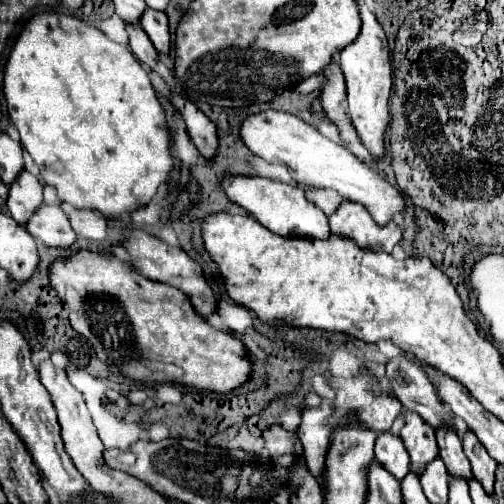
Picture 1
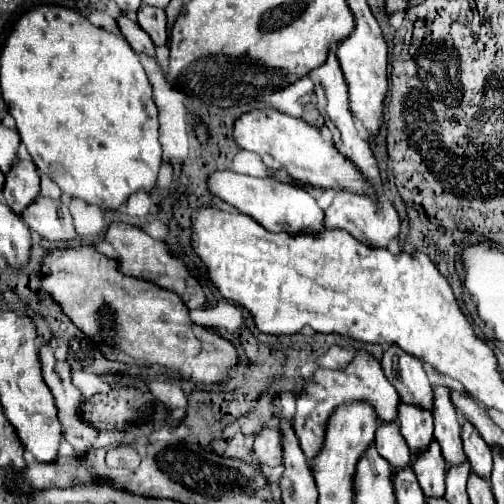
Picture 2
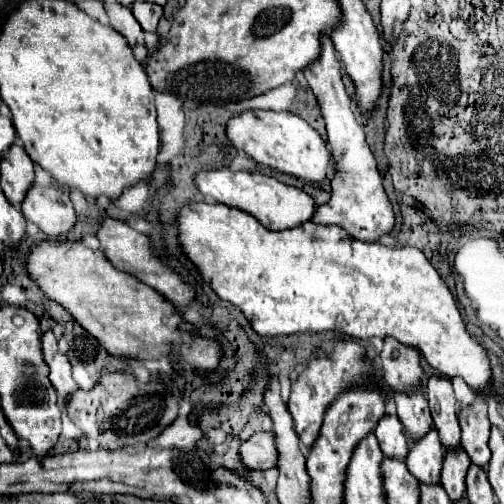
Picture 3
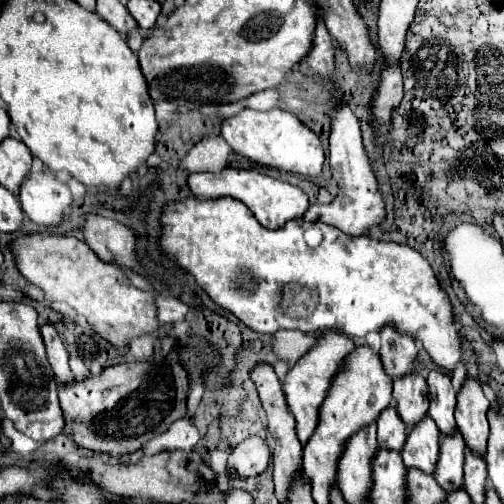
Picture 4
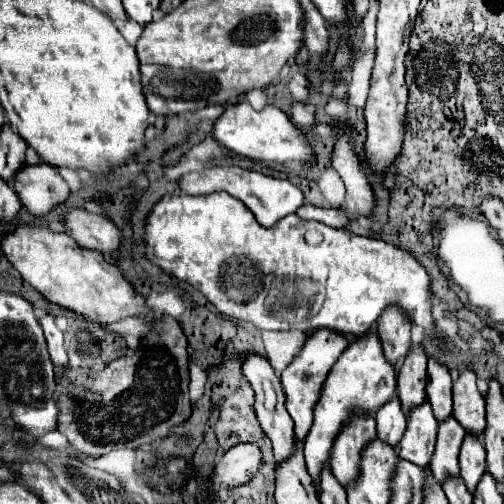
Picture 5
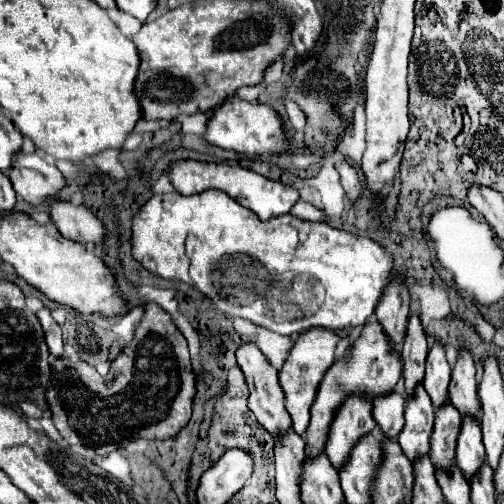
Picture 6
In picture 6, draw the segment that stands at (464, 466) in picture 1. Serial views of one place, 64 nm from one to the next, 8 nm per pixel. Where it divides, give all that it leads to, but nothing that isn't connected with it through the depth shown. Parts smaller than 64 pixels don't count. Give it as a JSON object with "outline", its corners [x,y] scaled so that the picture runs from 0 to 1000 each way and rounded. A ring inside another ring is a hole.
{"outline":[[[861,679],[849,698],[845,750],[841,750],[841,770],[857,790],[861,810],[877,810],[885,802],[889,762],[893,762],[893,726],[885,714],[885,698],[869,679]]]}

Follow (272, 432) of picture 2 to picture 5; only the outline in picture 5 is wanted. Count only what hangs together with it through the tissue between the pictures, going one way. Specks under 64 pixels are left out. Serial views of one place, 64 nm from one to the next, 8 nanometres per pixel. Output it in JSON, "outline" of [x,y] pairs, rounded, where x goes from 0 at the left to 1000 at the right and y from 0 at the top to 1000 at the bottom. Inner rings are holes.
{"outline":[[[468,881],[448,897],[440,917],[425,929],[421,972],[437,964],[476,964],[496,956],[520,921],[520,897],[508,881]]]}

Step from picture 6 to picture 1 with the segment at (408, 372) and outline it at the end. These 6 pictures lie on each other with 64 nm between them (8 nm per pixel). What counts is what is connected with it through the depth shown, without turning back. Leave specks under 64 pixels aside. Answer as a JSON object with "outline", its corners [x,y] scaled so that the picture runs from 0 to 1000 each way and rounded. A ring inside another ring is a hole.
{"outline":[[[806,817],[806,841],[798,849],[798,877],[813,901],[813,933],[833,944],[841,937],[841,921],[853,921],[869,905],[869,881],[861,865],[861,849],[849,845],[825,817]]]}

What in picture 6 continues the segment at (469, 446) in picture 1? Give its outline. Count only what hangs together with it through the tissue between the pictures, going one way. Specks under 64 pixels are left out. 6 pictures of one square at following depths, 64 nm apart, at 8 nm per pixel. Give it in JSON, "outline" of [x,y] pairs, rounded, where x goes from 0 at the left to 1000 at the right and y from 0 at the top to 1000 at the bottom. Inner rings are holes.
{"outline":[[[929,694],[909,698],[909,718],[897,734],[893,758],[893,798],[913,817],[913,825],[952,829],[952,794],[948,794],[948,766],[940,754],[940,718]]]}

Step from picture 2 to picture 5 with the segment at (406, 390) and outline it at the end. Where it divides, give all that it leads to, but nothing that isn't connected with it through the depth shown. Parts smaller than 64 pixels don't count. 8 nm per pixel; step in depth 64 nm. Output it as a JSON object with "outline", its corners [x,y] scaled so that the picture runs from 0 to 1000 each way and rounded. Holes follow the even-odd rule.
{"outline":[[[770,611],[750,639],[750,667],[758,675],[766,714],[794,734],[794,722],[813,698],[813,639],[786,611]]]}

